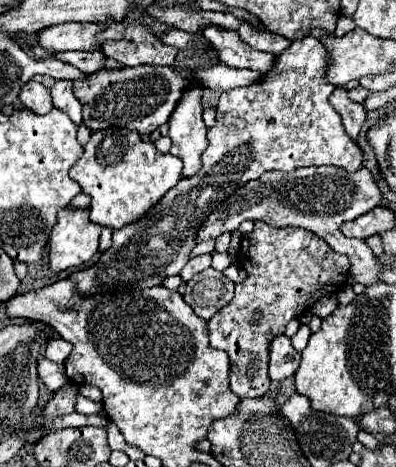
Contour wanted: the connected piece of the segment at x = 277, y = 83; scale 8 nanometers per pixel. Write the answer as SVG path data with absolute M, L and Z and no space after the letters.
M315 37L297 39L281 55L277 55L273 69L263 73L263 77L249 85L223 91L217 103L217 123L207 131L209 147L203 153L203 167L193 177L181 177L179 183L169 189L157 205L141 219L125 225L123 229L113 231L113 245L107 253L101 253L97 263L77 273L71 273L69 279L75 283L75 293L81 297L91 297L97 293L115 291L121 287L155 287L171 275L177 275L183 265L189 261L191 249L197 245L197 231L211 211L217 209L233 191L245 185L251 179L257 179L269 169L291 171L297 167L309 165L337 165L347 171L357 171L363 161L361 149L349 141L345 129L341 129L341 117L329 105L329 95L335 91L335 85L325 83L325 47Z

